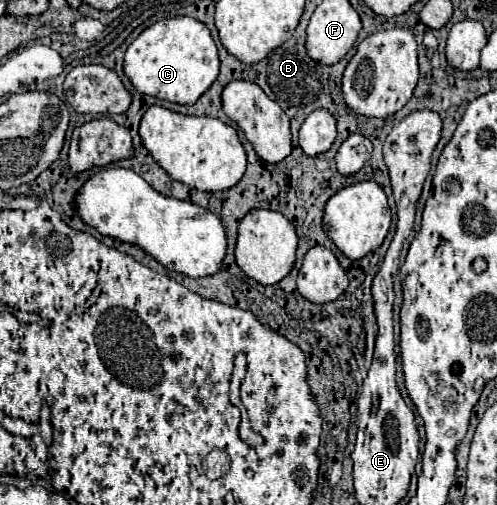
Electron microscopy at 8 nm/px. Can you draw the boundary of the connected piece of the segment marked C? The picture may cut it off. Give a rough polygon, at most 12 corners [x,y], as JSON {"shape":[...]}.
{"shape":[[193,17],[147,27],[125,53],[139,93],[193,105],[217,79]]}

